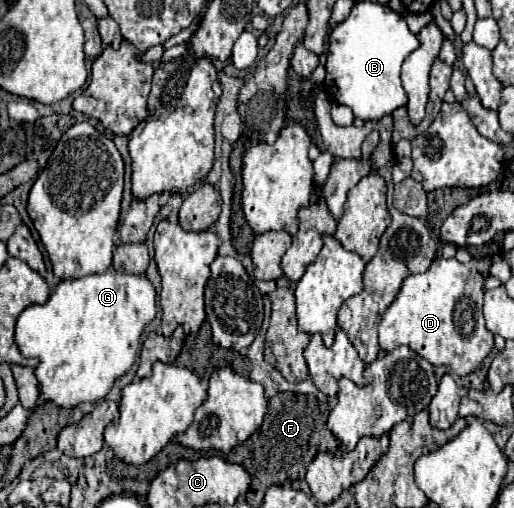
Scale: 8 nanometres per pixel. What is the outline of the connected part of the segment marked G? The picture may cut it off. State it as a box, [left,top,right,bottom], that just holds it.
[16,269,156,407]

